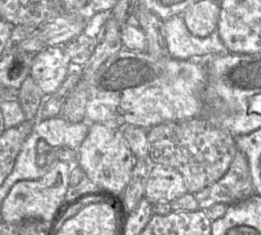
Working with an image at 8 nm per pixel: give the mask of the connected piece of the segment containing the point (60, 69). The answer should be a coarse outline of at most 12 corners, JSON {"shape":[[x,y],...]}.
{"shape":[[62,46],[34,54],[30,76],[44,98],[71,72]]}

